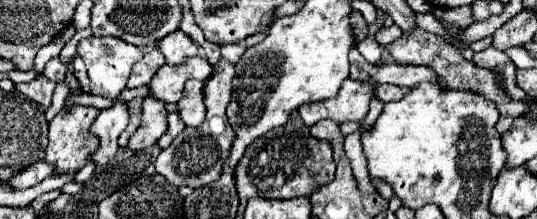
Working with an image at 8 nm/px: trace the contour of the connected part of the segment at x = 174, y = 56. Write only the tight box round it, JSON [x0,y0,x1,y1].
[159,30,199,66]

